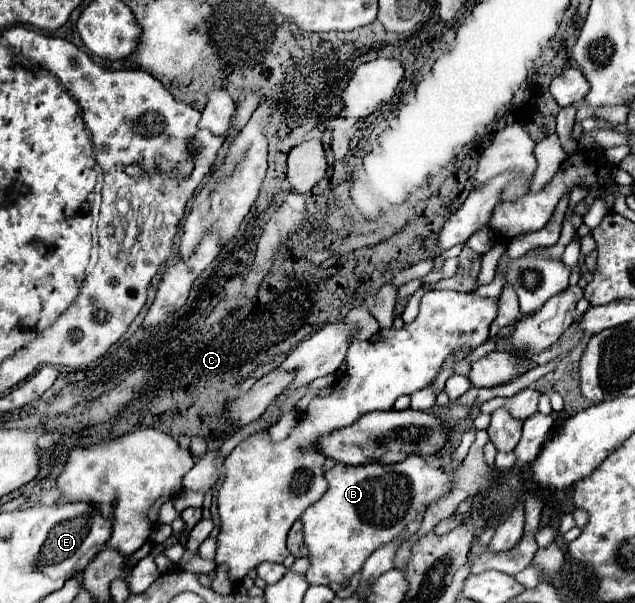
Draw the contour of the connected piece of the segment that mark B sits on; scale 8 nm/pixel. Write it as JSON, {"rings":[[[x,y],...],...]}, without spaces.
{"rings":[[[408,457],[394,465],[368,463],[354,467],[338,463],[326,471],[326,479],[330,487],[324,497],[300,517],[310,559],[306,579],[310,585],[338,583],[344,587],[378,547],[392,543],[418,513],[450,493],[454,481],[452,473],[428,465],[424,457]]]}

